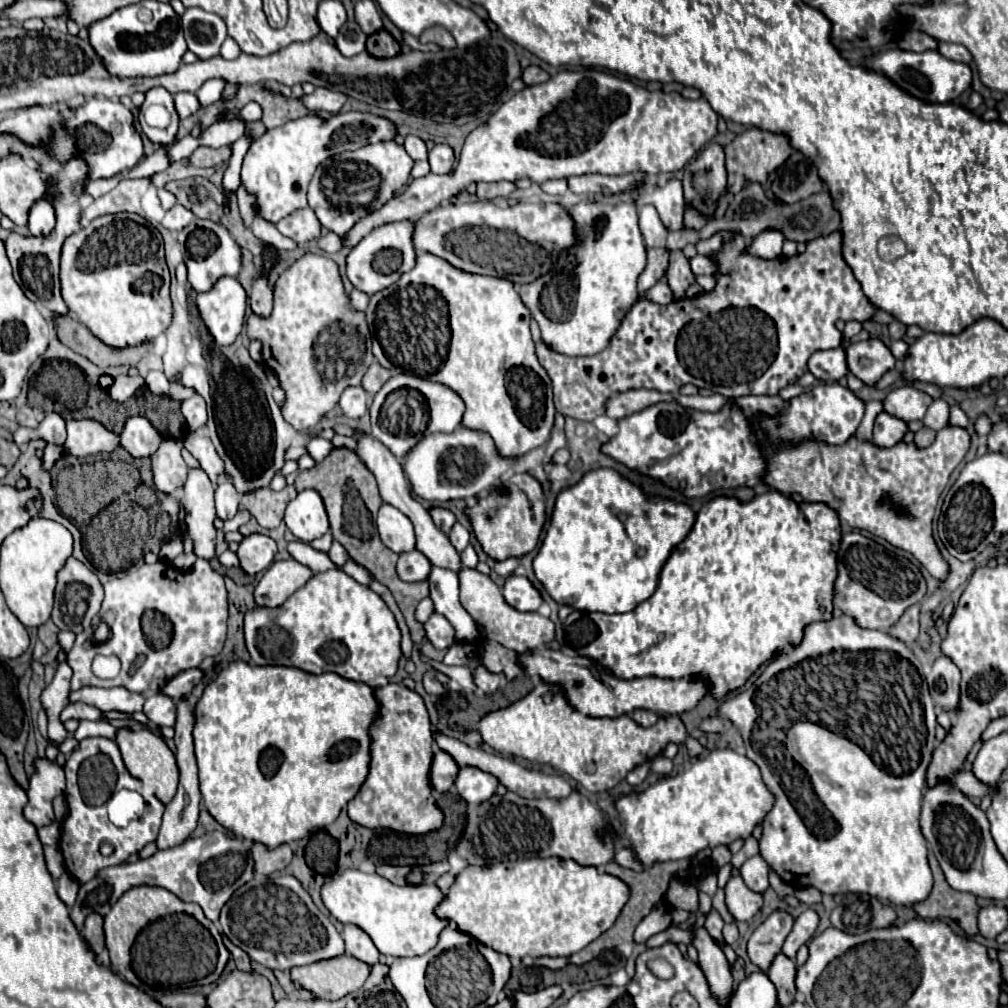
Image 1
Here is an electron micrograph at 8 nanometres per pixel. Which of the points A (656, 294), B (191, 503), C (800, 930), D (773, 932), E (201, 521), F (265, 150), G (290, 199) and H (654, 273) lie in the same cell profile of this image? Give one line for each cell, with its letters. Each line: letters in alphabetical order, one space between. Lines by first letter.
A
B E
C
D
F G
H

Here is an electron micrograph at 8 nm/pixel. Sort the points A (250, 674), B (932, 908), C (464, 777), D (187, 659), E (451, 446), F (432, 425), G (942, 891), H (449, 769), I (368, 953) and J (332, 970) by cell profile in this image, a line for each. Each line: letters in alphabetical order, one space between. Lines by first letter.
A
B G
C
D
E
F
H
I
J

